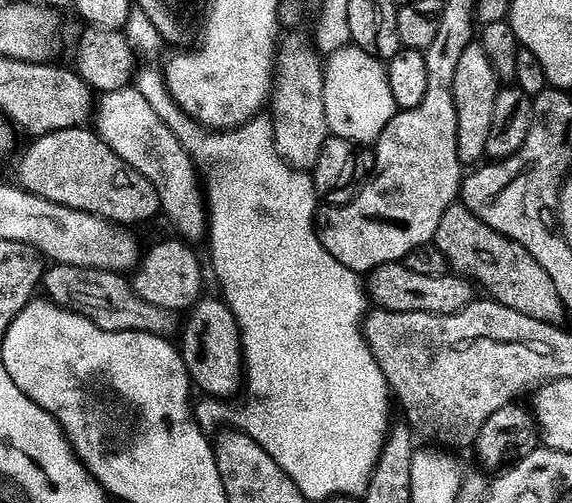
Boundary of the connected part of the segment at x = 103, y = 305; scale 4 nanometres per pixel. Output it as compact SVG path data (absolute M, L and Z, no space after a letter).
M53 265L45 272L43 291L49 302L56 303L67 311L75 311L84 319L90 319L99 329L136 331L139 327L137 318L140 317L141 310L146 310L147 305L134 291L132 282L125 278L124 274L116 271Z

